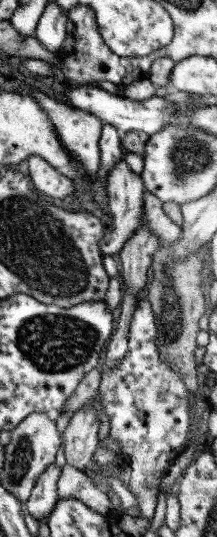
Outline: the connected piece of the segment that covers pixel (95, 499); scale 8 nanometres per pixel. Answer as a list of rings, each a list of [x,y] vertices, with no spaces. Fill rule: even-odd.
[[[67,463],[60,469],[55,494],[57,494],[57,500],[75,498],[92,510],[100,510],[100,515],[113,513],[109,495],[99,490],[81,470]]]

